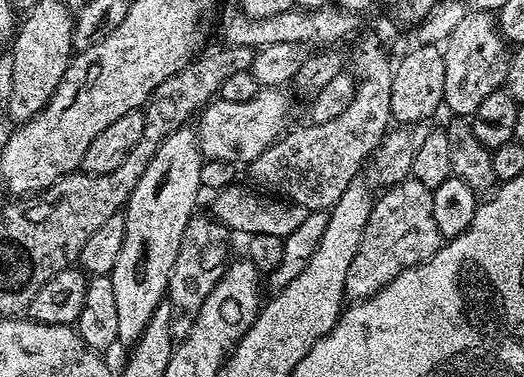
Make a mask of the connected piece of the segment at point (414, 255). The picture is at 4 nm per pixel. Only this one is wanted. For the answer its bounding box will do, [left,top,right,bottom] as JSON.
[345,179,445,299]

